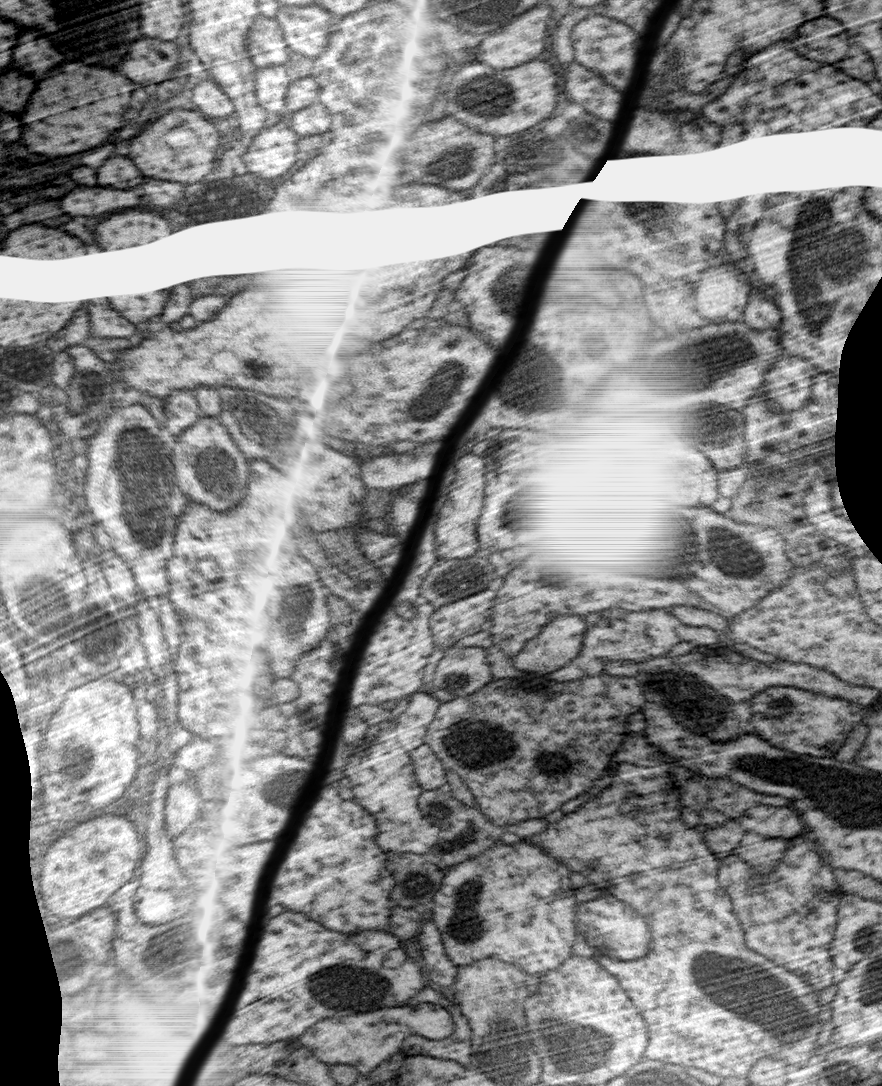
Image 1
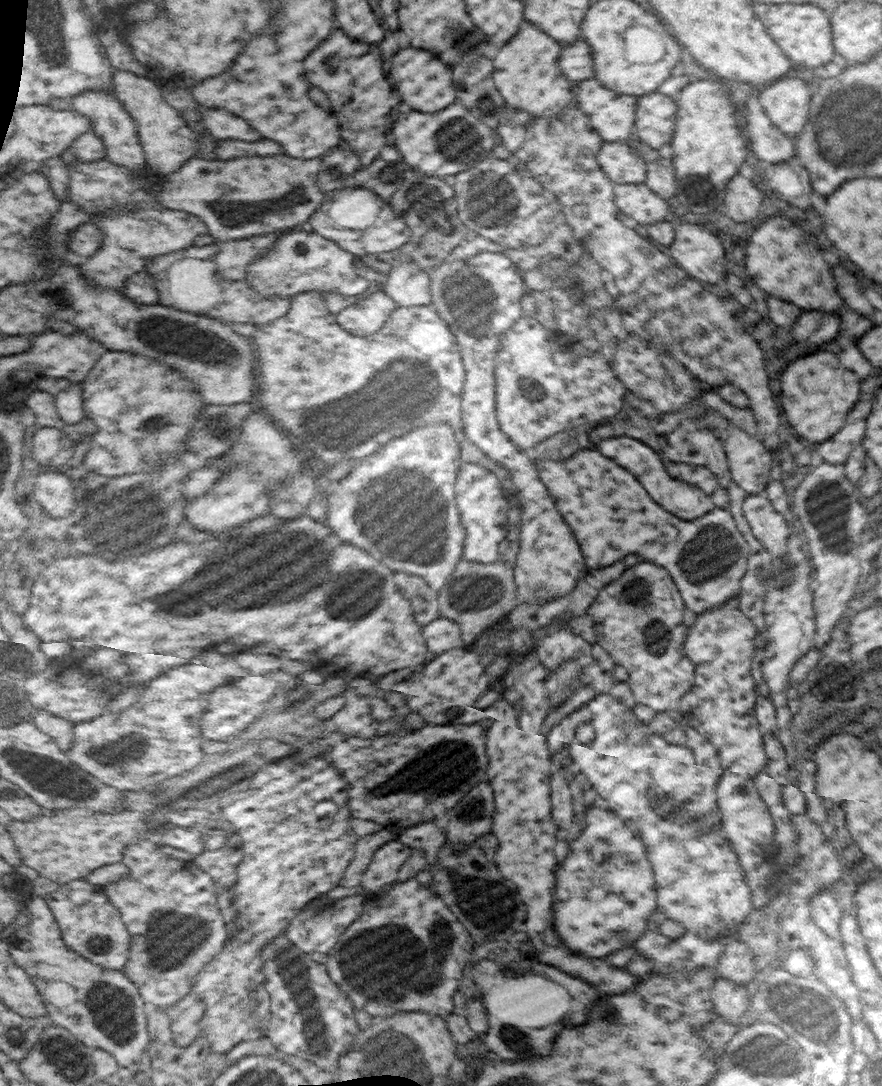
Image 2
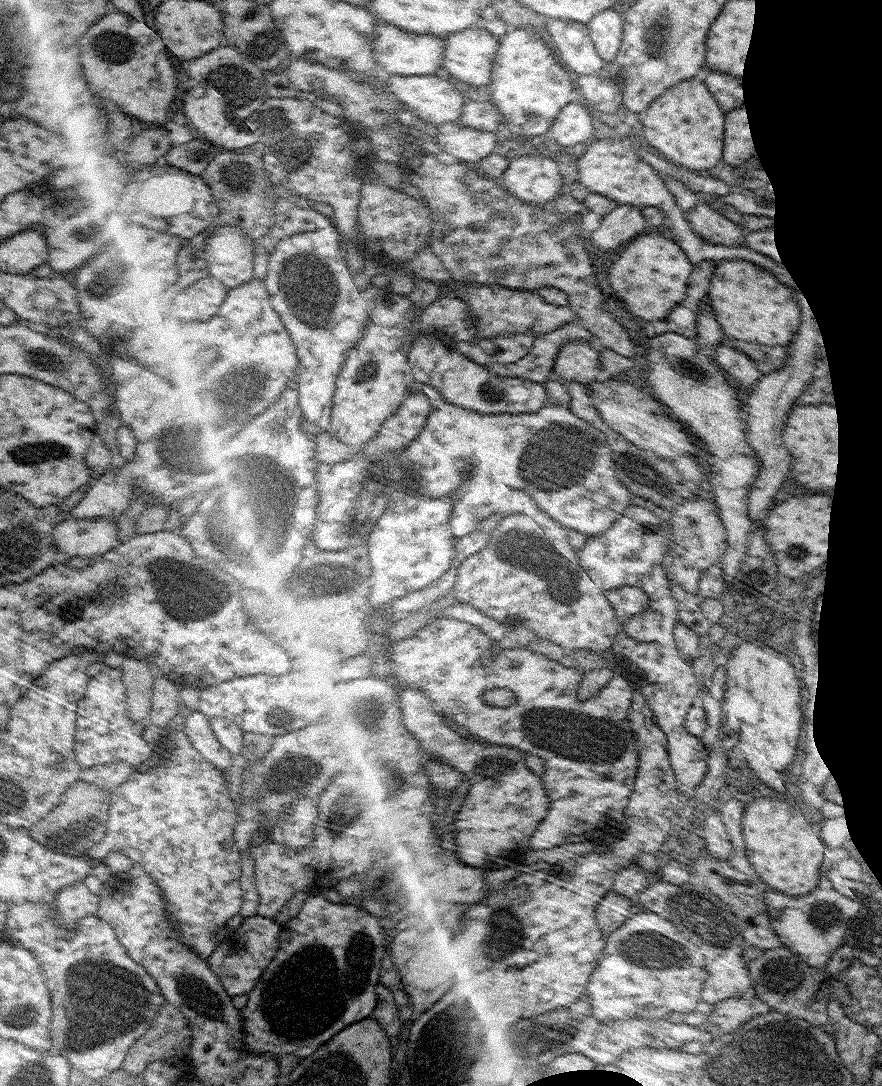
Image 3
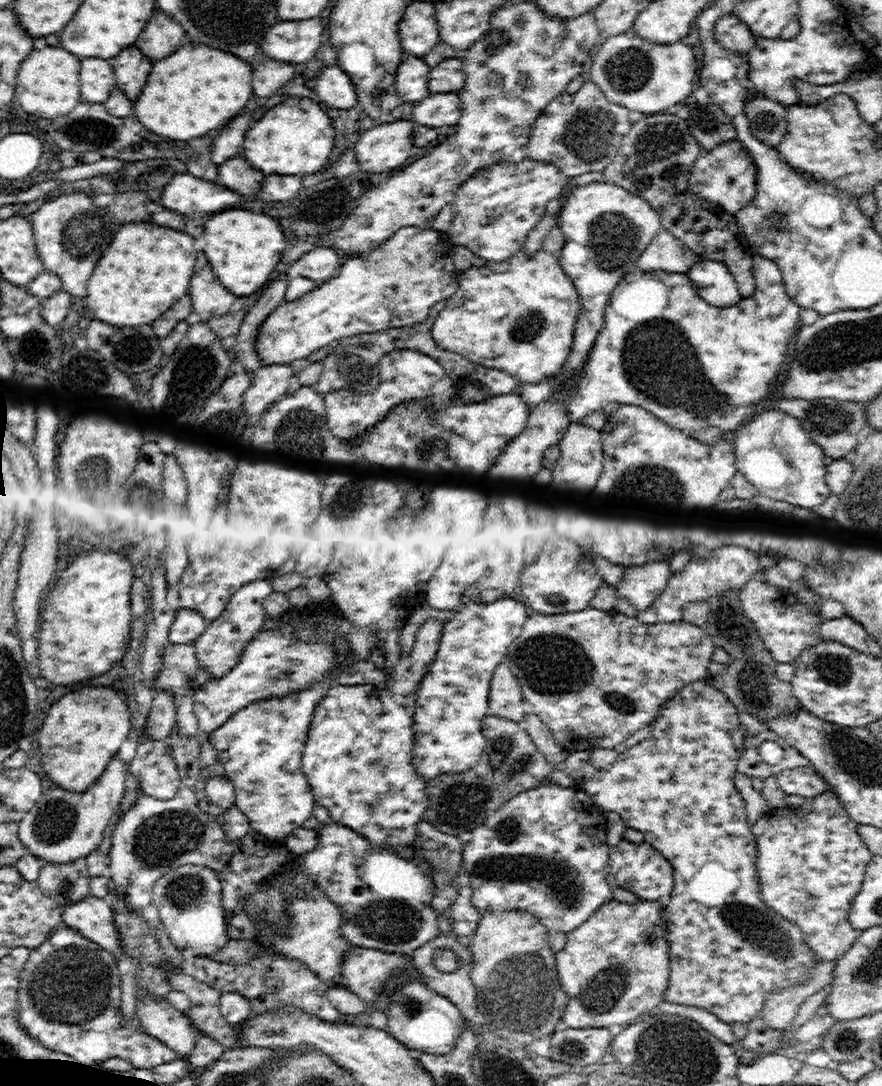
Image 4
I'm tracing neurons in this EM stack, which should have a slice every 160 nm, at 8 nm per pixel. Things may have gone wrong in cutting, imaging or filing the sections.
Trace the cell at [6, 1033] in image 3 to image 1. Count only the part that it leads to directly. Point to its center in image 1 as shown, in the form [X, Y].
[861, 927]

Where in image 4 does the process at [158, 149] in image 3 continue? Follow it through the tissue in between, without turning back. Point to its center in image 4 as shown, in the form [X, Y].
[767, 119]

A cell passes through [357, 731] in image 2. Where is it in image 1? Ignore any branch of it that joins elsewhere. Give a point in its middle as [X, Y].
[644, 634]

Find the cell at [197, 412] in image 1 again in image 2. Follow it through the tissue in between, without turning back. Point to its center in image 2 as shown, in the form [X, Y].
[770, 530]

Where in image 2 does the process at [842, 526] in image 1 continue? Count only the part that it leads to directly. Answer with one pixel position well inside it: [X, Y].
[52, 489]

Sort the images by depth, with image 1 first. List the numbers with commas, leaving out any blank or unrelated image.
1, 4, 2, 3

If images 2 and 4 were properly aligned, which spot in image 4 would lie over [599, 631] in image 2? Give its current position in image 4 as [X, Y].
[414, 512]

